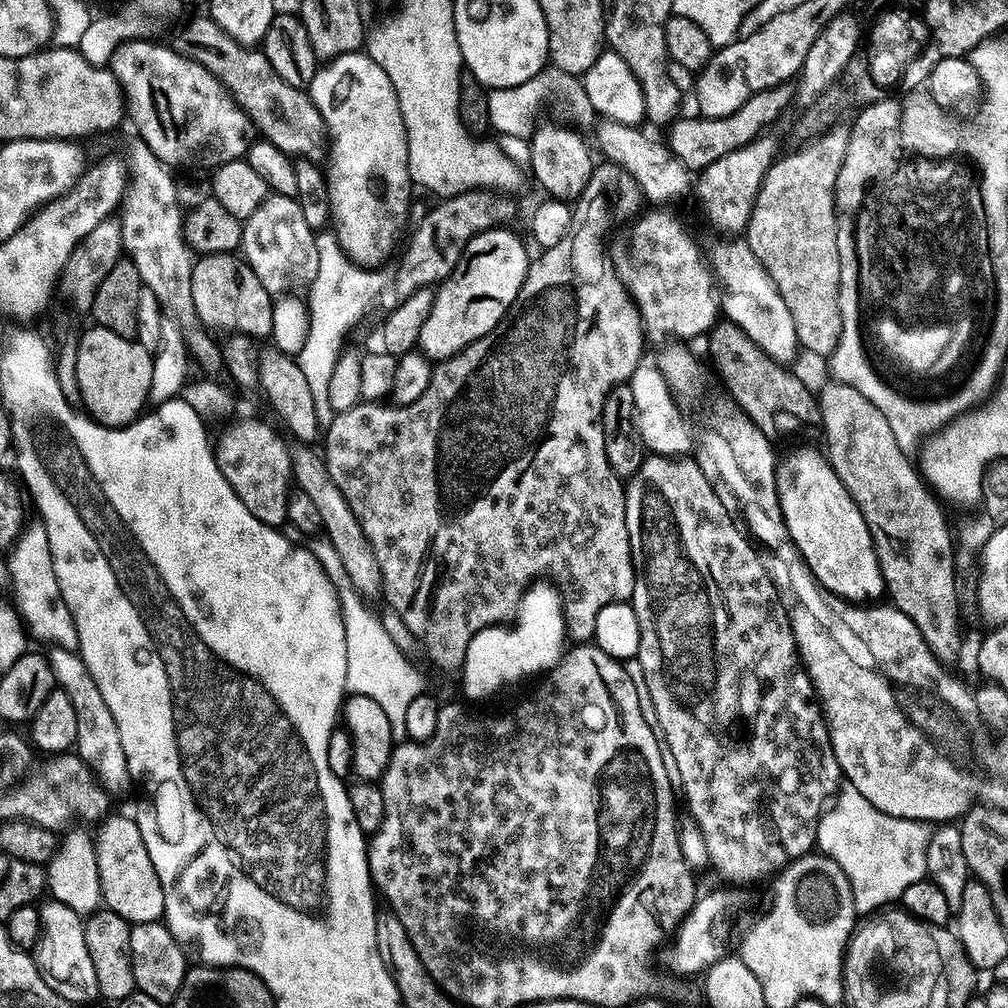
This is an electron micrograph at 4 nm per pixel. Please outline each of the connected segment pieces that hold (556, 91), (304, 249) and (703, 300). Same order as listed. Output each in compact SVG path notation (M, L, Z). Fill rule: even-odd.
M547 65L543 70L534 75L534 77L525 82L525 84L518 85L512 88L496 88L491 89L488 93L487 102L487 114L489 127L499 135L518 136L529 139L532 133L536 129L536 121L534 122L539 110L540 104L550 101L552 98L559 97L562 101L568 104L568 110L572 117L574 117L573 123L584 132L593 131L598 123L598 114L593 108L593 103L590 102L590 98L586 95L583 81L574 75L570 75L569 72L558 70L557 67Z
M269 194L243 225L244 233L238 242L239 247L244 247L242 259L258 274L258 282L273 298L288 298L311 288L314 274L318 274L316 232L306 226L302 206L298 206L295 196Z
M667 207L653 208L656 208L653 212L641 211L611 237L607 245L608 259L636 304L647 335L673 336L676 339L673 341L688 342L684 340L691 336L703 337L717 323L722 308L718 283L705 253L704 256L700 253L695 238L684 229L683 222L674 213L667 212L664 209Z

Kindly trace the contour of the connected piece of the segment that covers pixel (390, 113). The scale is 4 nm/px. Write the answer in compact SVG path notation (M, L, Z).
M364 50L347 52L321 63L312 79L310 95L318 114L322 114L330 141L326 152L326 175L332 207L331 223L336 237L356 264L378 266L396 248L396 239L408 220L408 207L412 204L414 191L407 168L407 132L399 112L398 96L386 72Z

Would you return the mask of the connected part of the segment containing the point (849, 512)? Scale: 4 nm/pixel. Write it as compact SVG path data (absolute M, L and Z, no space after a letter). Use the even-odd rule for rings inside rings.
M800 448L776 466L776 489L782 518L800 556L816 581L828 592L849 602L876 602L886 589L870 530L854 506L854 498L842 486L823 451Z

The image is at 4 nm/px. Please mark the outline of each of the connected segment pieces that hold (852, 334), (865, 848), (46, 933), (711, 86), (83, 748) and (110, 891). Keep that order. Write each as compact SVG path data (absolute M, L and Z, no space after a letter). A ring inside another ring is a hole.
M843 213L836 219L837 249L839 260L839 296L838 308L839 314L842 316L843 328L840 331L839 344L828 358L830 363L831 377L842 382L844 385L853 386L854 390L858 390L864 398L874 403L874 406L885 415L886 422L889 423L890 430L895 434L900 432L900 428L904 428L904 432L908 432L908 436L904 436L904 440L912 440L912 436L916 436L916 432L924 432L924 428L928 428L931 435L939 433L947 423L944 416L948 416L951 422L957 417L965 414L972 407L975 407L980 400L976 396L976 388L972 388L972 384L968 384L968 388L964 388L964 392L960 392L960 396L956 396L956 400L947 400L945 403L936 404L936 408L916 408L916 404L905 403L899 398L898 394L885 389L876 381L876 377L872 376L867 364L860 354L858 330L862 323L862 307L860 304L859 292L859 262L856 248L856 231L855 217L851 213Z
M845 783L820 817L816 848L842 866L842 874L846 874L852 887L857 913L872 914L891 905L891 900L899 901L906 886L925 879L929 835L921 821L894 818L870 806L853 784Z
M51 898L45 899L39 910L40 941L36 943L34 959L46 986L73 1006L99 1001L101 994L98 978L94 975L94 962L90 962L90 950L86 950L84 920L74 910Z
M770 18L762 26L762 31L756 33L756 38L749 37L749 40L746 40L743 37L739 37L732 44L713 51L712 58L707 67L699 71L699 74L695 77L696 88L694 98L696 98L697 106L700 107L697 108L699 115L709 116L710 118L722 118L723 116L733 114L736 108L742 106L752 95L791 81L797 75L806 60L806 54L810 51L810 40L806 38L804 42L800 42L800 38L796 36L796 32L792 28L788 32L786 22L788 22L788 18L778 18L778 20Z
M90 670L86 672L53 672L56 688L70 698L74 706L74 714L78 714L78 734L74 745L75 755L84 760L97 779L109 793L124 792L133 787L134 781L128 769L126 750L122 750L122 738L118 738L118 722L114 722L114 714L110 714L110 706L102 699L94 678L90 678Z
M111 815L99 825L94 843L98 858L100 899L107 911L118 914L129 924L145 924L164 919L164 895L162 882L150 862L150 850L142 842L142 830L135 819L128 816Z

